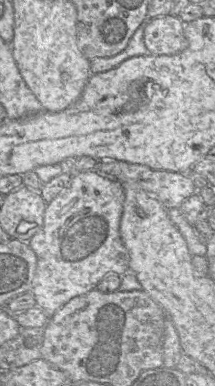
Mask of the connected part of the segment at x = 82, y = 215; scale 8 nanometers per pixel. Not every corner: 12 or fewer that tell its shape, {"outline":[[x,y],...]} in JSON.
{"outline":[[97,170],[47,203],[28,245],[50,318],[129,271],[125,192]]}

